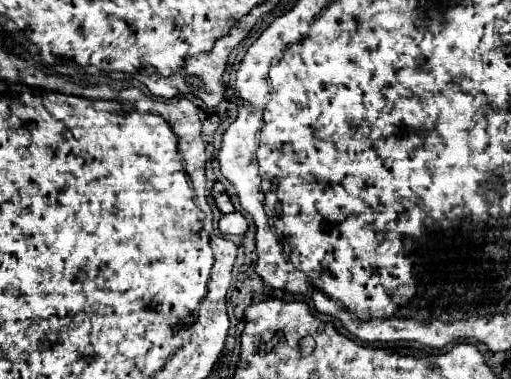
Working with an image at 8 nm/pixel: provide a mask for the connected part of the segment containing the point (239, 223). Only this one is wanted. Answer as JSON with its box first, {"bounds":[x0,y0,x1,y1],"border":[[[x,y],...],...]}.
{"bounds":[218,212,248,236],"border":[[[240,212],[224,214],[224,216],[220,218],[218,226],[220,226],[220,232],[222,232],[222,234],[236,234],[236,236],[242,236],[242,234],[248,230],[246,218],[244,218]]]}

